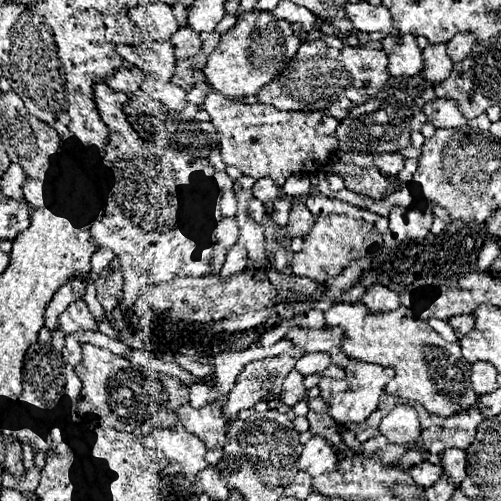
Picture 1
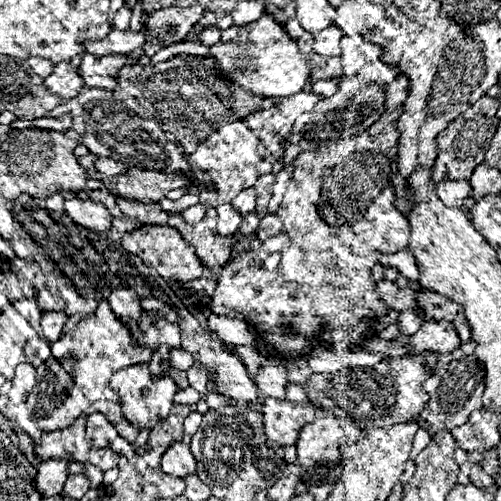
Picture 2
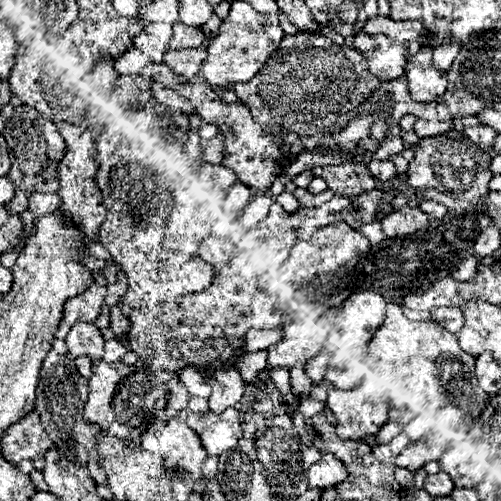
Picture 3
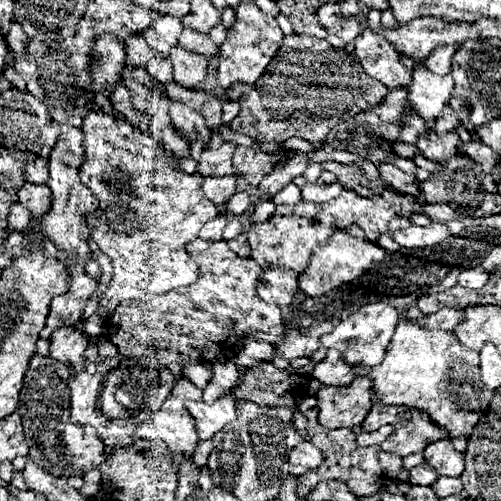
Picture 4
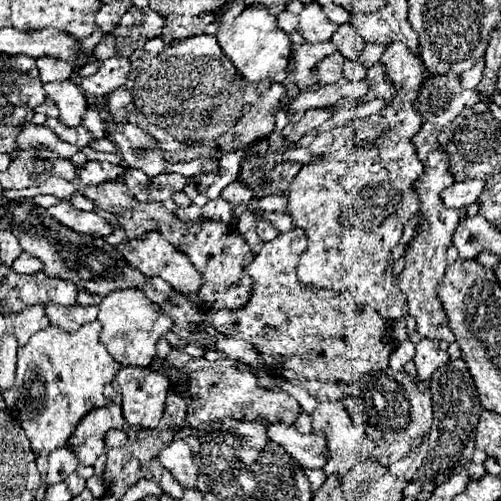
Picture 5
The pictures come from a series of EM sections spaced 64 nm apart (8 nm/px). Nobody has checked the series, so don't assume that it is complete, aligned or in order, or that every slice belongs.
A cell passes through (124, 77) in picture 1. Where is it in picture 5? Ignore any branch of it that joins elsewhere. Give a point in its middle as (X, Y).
(371, 54)

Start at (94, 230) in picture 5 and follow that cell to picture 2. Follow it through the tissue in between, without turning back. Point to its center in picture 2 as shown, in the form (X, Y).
(92, 215)

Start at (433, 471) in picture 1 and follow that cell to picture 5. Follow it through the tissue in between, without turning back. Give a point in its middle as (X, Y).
(76, 485)

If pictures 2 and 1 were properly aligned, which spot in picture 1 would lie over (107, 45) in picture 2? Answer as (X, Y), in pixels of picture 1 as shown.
(391, 27)

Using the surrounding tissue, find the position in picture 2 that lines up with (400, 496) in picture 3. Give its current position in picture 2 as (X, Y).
(113, 494)

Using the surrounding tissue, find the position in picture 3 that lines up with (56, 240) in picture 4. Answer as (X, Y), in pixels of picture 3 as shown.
(66, 246)

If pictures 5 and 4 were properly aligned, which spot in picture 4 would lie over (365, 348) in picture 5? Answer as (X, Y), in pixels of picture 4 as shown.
(133, 334)

